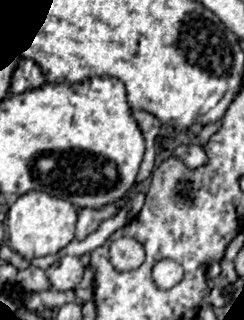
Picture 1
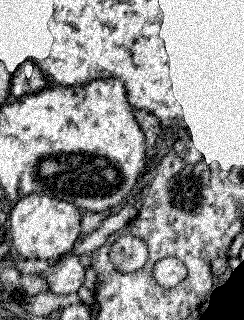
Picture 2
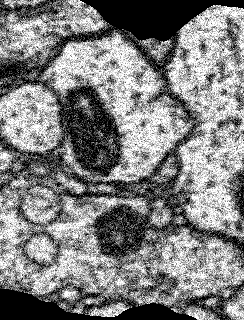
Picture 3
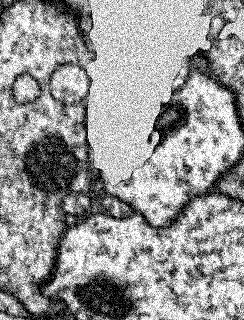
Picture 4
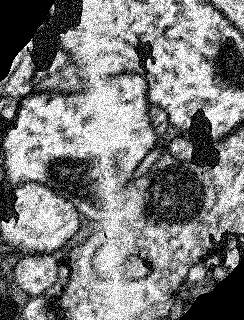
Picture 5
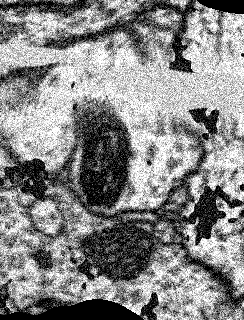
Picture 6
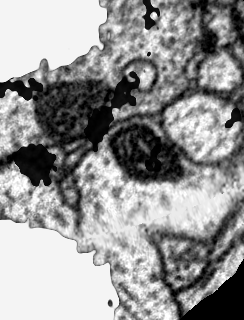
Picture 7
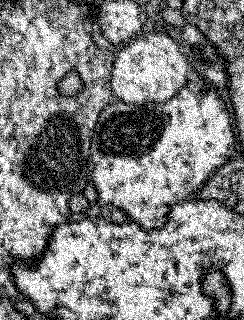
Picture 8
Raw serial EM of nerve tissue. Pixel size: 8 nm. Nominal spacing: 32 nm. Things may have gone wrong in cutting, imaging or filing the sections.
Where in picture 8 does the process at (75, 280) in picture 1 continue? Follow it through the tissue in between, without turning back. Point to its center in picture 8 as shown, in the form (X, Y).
(121, 21)

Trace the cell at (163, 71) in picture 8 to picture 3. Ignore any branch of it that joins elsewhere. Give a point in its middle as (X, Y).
(30, 118)

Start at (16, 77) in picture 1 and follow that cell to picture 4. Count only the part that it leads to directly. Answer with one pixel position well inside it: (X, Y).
(241, 182)

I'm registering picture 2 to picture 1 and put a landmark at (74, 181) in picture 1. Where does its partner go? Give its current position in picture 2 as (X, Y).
(75, 183)

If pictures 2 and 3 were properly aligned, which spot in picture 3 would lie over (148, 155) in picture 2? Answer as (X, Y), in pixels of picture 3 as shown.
(138, 181)

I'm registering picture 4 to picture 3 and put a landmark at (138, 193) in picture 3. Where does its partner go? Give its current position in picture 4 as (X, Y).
(91, 180)

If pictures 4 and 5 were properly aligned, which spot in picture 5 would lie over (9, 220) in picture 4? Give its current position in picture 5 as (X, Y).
(243, 184)

